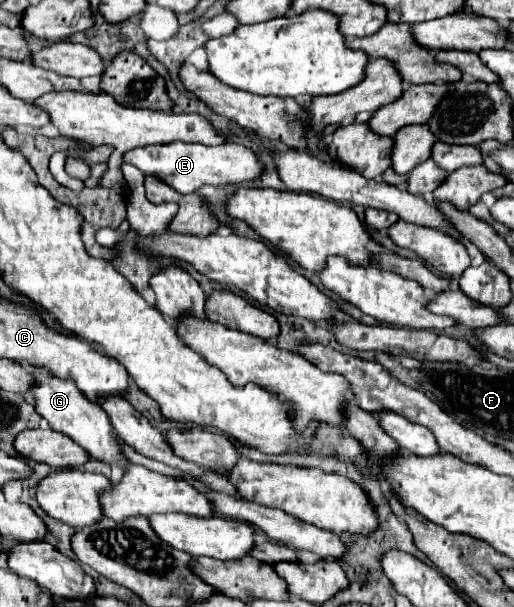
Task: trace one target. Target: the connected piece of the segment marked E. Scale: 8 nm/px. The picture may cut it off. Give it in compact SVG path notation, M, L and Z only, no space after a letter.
M226 142L220 146L204 146L204 144L162 144L162 146L142 146L128 150L124 154L124 162L140 168L144 174L154 174L162 178L168 186L172 186L180 194L192 194L204 184L226 186L226 184L242 184L252 182L262 176L264 164L256 158L256 154L234 142Z

